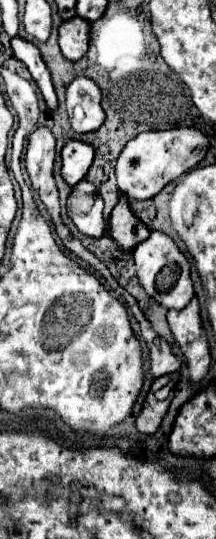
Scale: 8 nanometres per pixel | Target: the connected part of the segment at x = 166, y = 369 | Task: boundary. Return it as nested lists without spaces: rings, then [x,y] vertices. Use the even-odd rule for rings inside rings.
[[[132,303],[130,309],[132,309],[136,321],[140,323],[142,339],[144,339],[148,351],[150,351],[150,353],[148,353],[148,357],[150,357],[150,375],[152,375],[152,377],[162,377],[162,375],[166,375],[166,373],[178,371],[178,369],[180,369],[180,359],[172,353],[172,349],[168,347],[168,343],[166,343],[164,339],[160,339],[160,337],[152,331],[148,319],[144,317],[144,313],[140,311],[140,307],[138,307],[136,303]]]

